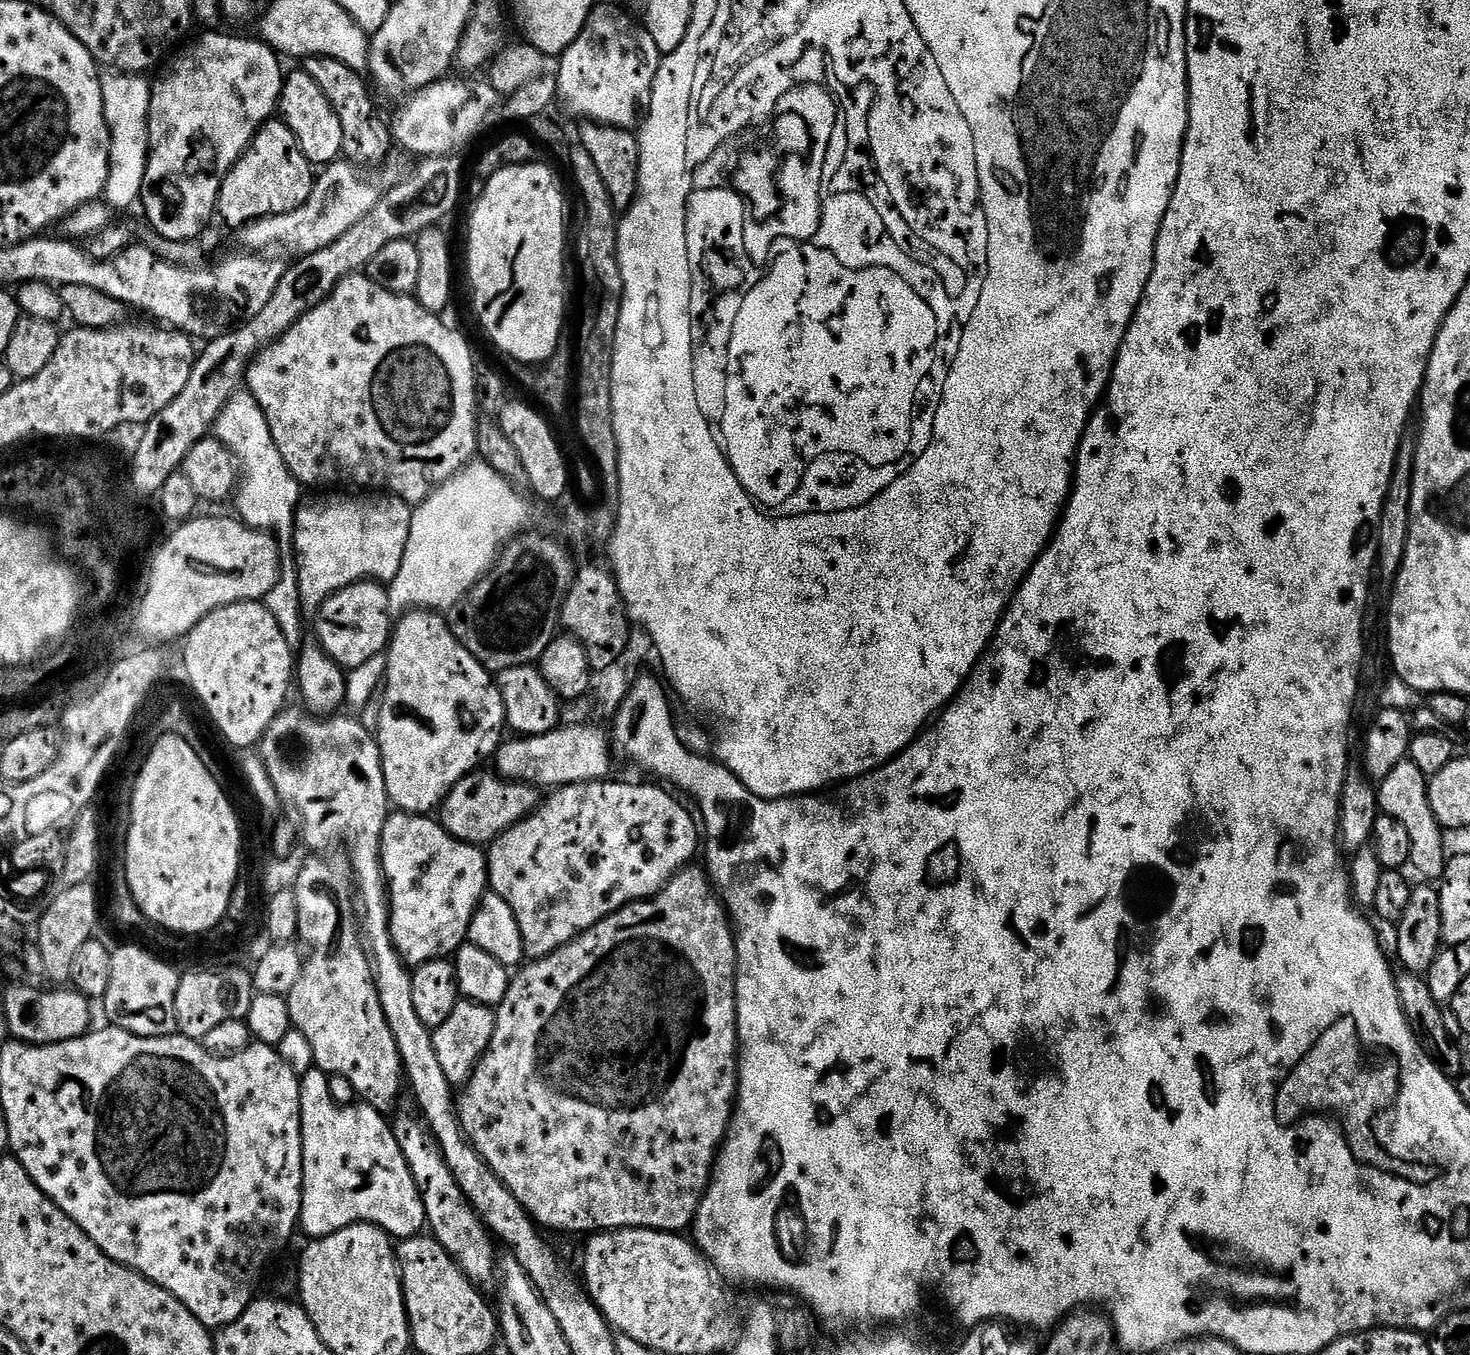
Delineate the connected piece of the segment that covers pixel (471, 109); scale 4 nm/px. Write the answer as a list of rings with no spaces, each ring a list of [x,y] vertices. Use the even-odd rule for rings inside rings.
[[[445,78],[413,92],[403,101],[400,113],[390,120],[392,139],[416,158],[432,156],[451,157],[464,148],[484,127],[488,119],[501,107],[502,98],[480,78]]]

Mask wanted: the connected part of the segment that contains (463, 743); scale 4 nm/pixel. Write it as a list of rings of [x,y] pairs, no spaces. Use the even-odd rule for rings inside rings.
[[[413,610],[405,612],[395,621],[392,630],[392,639],[388,641],[386,649],[386,667],[384,670],[384,683],[382,685],[382,697],[384,701],[380,704],[380,713],[376,716],[376,728],[374,727],[374,735],[376,743],[380,746],[380,757],[382,758],[382,774],[386,778],[386,790],[388,791],[389,801],[399,811],[411,812],[413,814],[428,814],[439,809],[444,803],[444,797],[455,784],[481,767],[480,764],[484,759],[495,757],[497,748],[502,743],[502,737],[506,732],[504,722],[504,707],[502,706],[502,698],[500,697],[500,689],[494,683],[493,673],[481,666],[477,660],[472,657],[470,650],[466,650],[466,646],[462,646],[462,642],[458,642],[458,638],[454,638],[452,628],[448,625],[447,619],[441,613],[435,610]]]

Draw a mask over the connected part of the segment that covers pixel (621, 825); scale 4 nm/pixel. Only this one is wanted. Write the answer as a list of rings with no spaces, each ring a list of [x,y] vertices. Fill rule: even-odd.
[[[605,778],[603,780],[592,780],[588,784],[568,784],[565,788],[557,788],[555,790],[549,791],[547,795],[541,799],[540,803],[536,805],[536,809],[530,813],[530,815],[525,820],[520,820],[514,826],[510,826],[510,830],[506,830],[502,835],[497,838],[497,840],[492,841],[490,847],[487,849],[486,855],[488,858],[488,882],[491,891],[496,892],[507,902],[510,906],[510,910],[514,910],[514,918],[518,918],[518,926],[522,930],[522,938],[524,939],[524,955],[529,961],[540,960],[543,956],[549,956],[551,952],[557,952],[560,947],[564,944],[568,944],[571,940],[576,939],[586,930],[590,930],[595,926],[600,920],[604,920],[612,912],[617,912],[619,908],[624,908],[628,904],[634,904],[638,900],[647,900],[656,895],[681,868],[691,865],[693,863],[692,855],[696,852],[696,832],[698,836],[698,824],[694,819],[692,821],[692,816],[667,792],[669,789],[664,786],[657,786],[655,783],[652,784],[611,784],[611,779]]]

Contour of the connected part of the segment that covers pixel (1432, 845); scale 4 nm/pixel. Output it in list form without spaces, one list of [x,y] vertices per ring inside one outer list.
[[[1406,759],[1398,762],[1386,778],[1379,781],[1378,799],[1380,801],[1380,810],[1383,815],[1390,818],[1398,818],[1402,826],[1406,826],[1406,831],[1410,833],[1410,864],[1416,867],[1424,875],[1423,879],[1428,882],[1436,882],[1444,875],[1444,865],[1446,855],[1444,856],[1444,836],[1445,829],[1434,818],[1434,810],[1430,810],[1428,801],[1428,780],[1414,766],[1412,760]]]

